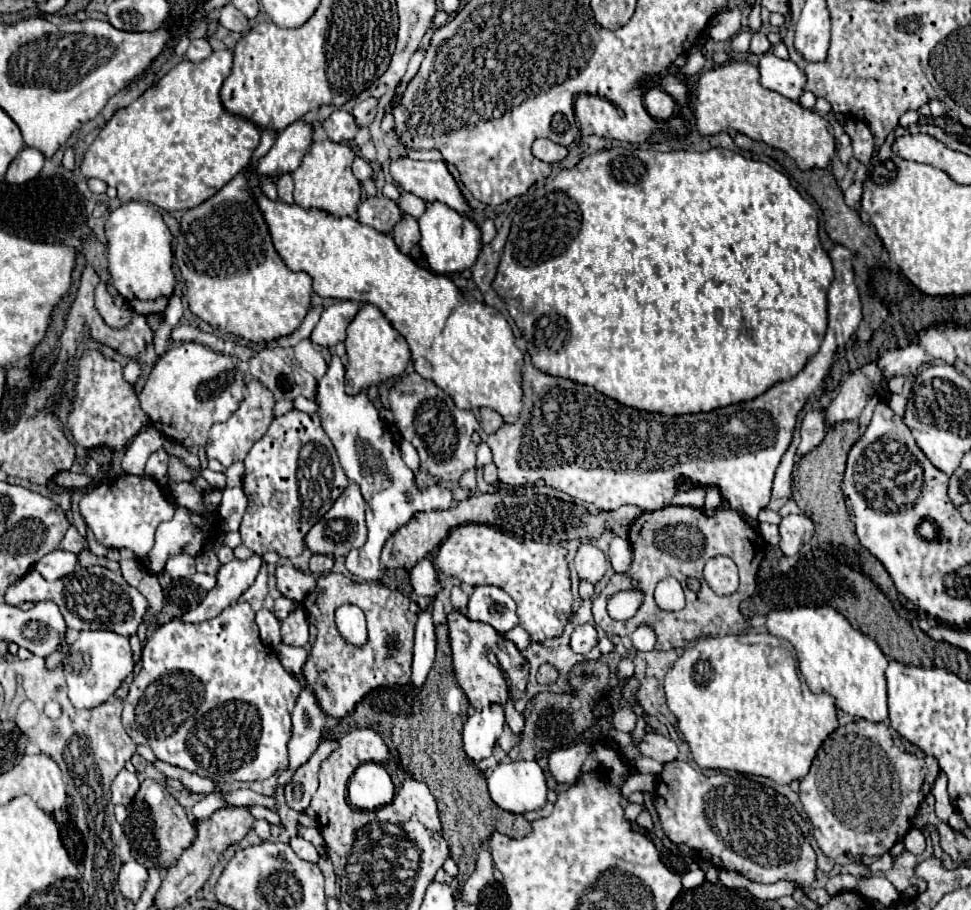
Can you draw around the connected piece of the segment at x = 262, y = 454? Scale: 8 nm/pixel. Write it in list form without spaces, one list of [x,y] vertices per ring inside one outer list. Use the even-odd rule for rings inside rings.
[[[291,410],[281,418],[275,418],[267,434],[253,444],[253,448],[245,458],[243,490],[249,500],[249,506],[239,528],[243,544],[259,556],[263,556],[265,552],[275,552],[281,558],[295,558],[303,554],[303,550],[307,550],[303,542],[307,530],[311,530],[311,526],[329,512],[329,508],[341,496],[347,484],[349,480],[343,474],[343,468],[339,466],[335,446],[331,446],[331,440],[321,428],[319,414],[305,414],[299,410]]]

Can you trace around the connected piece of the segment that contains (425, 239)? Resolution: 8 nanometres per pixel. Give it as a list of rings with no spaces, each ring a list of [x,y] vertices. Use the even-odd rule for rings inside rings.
[[[441,202],[427,204],[423,216],[419,218],[419,228],[421,228],[419,248],[425,254],[429,266],[435,274],[461,272],[461,270],[471,268],[473,262],[477,260],[477,254],[479,254],[479,248],[481,248],[479,228],[467,216],[457,214],[447,204],[441,204]]]

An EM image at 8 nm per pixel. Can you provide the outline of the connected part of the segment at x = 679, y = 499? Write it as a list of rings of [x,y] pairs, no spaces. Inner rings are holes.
[[[693,488],[689,492],[677,492],[675,498],[671,500],[675,506],[693,506],[693,508],[703,508],[705,504],[705,488]]]

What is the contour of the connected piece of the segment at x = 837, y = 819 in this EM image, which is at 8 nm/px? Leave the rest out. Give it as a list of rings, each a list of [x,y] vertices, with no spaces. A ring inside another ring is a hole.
[[[855,720],[847,726],[839,726],[825,738],[821,748],[817,750],[809,774],[801,780],[799,796],[809,820],[813,822],[815,840],[825,856],[837,858],[845,852],[861,856],[883,856],[897,840],[901,840],[911,830],[917,806],[921,804],[925,794],[931,792],[937,774],[939,764],[933,756],[917,758],[899,750],[893,744],[891,732],[885,724]]]

